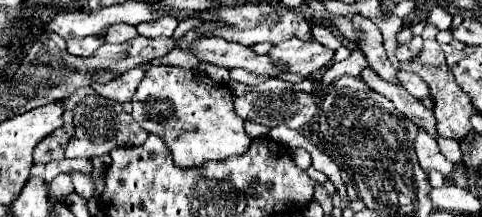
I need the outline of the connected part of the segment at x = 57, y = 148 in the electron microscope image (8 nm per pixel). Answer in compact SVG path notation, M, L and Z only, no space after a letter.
M63 120L63 126L55 132L51 132L51 136L45 136L33 152L33 164L41 164L45 166L51 160L61 160L63 158L63 148L67 146L67 142L71 140L73 134L73 124L71 120Z

